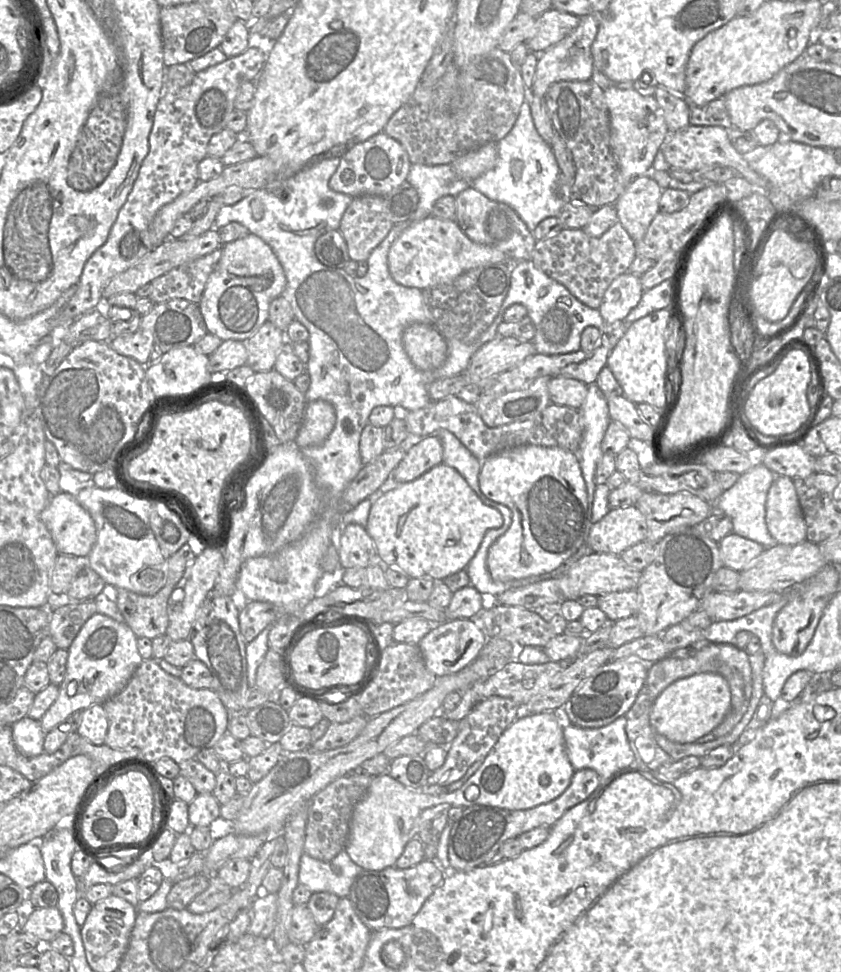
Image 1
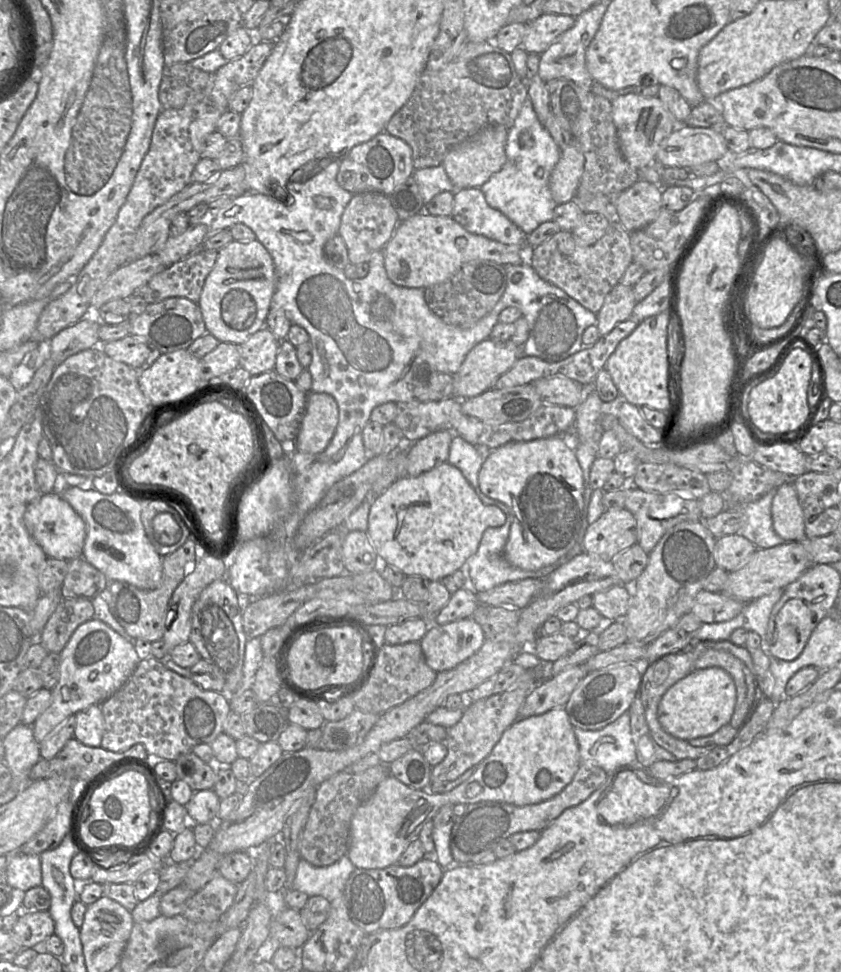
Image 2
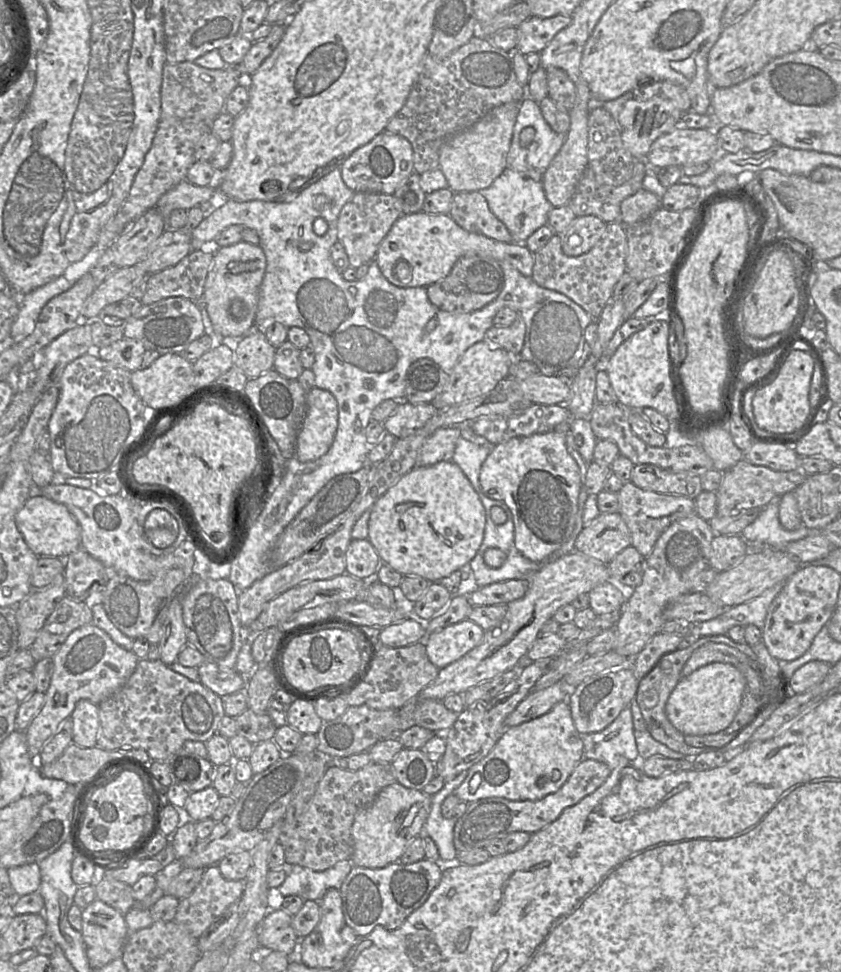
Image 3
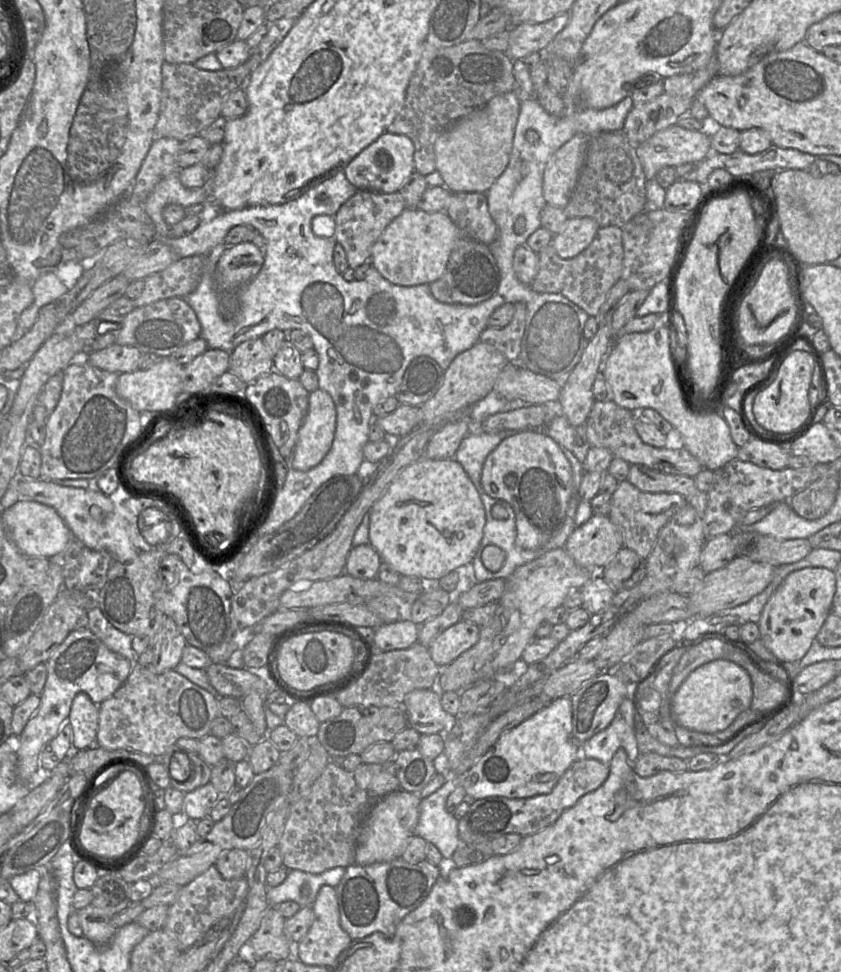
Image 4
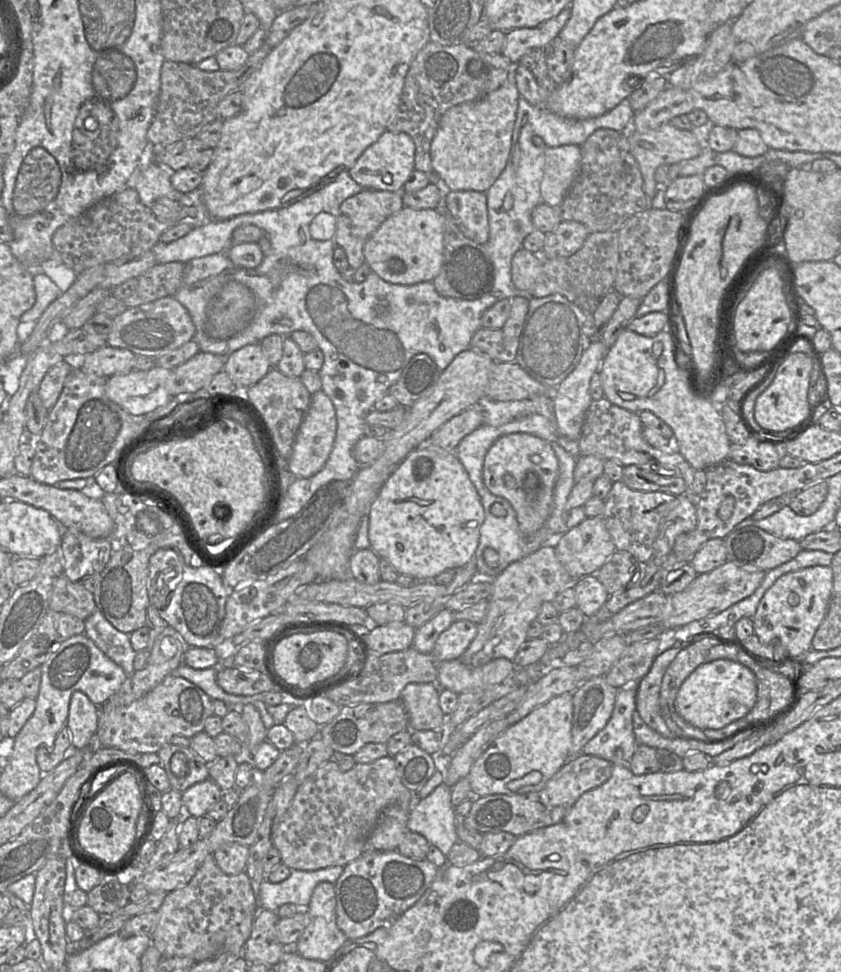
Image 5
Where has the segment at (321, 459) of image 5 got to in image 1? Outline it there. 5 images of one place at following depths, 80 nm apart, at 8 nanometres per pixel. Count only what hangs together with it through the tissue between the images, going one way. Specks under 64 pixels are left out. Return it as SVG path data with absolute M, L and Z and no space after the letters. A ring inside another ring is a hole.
M325 400L308 402L295 443L299 448L322 444L335 423L336 414L332 404Z

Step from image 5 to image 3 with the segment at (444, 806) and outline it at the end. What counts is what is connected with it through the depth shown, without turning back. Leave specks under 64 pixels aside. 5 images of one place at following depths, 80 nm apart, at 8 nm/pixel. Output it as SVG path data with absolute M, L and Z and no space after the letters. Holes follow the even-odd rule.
M463 771L454 779L447 781L444 787L431 797L431 810L424 824L423 833L435 842L442 861L451 861L456 858L457 851L453 838L457 819L444 818L441 813L441 805L463 783L467 773L468 771Z

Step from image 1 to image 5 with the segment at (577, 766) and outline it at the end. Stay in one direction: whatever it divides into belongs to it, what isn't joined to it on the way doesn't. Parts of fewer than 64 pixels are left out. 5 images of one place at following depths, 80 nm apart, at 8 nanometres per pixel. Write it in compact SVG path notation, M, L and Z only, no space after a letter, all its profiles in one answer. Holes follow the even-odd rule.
M628 685L617 691L613 713L607 725L584 746L582 753L594 755L613 764L617 748L623 750L624 761L629 767L637 746L633 728L636 710L636 685Z

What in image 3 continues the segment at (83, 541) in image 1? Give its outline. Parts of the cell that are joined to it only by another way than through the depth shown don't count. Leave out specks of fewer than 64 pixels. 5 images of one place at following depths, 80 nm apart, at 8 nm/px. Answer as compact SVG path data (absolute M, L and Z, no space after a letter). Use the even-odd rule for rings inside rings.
M38 491L18 511L15 522L27 546L38 557L66 558L82 548L81 528L75 517L66 506L42 496Z

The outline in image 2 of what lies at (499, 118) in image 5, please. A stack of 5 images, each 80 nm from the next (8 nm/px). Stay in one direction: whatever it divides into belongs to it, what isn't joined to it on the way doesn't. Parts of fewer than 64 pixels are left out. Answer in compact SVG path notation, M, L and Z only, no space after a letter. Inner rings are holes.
M503 125L487 126L448 151L441 164L456 189L481 188L493 174L501 170L506 162L508 131Z

